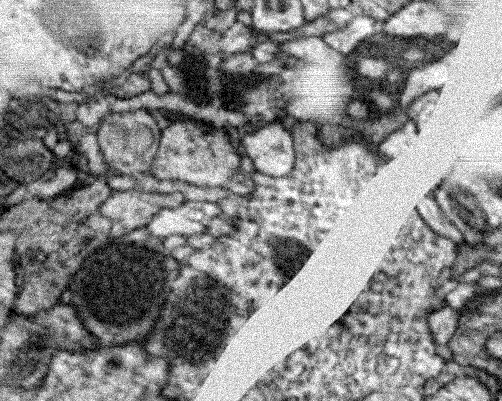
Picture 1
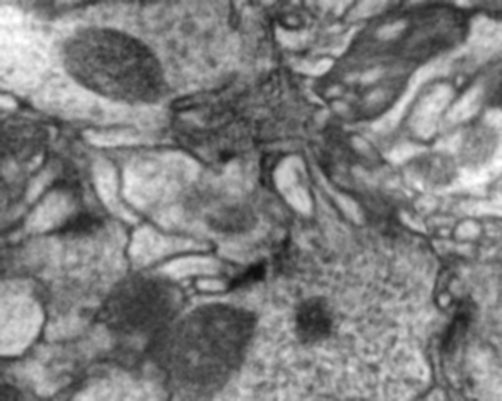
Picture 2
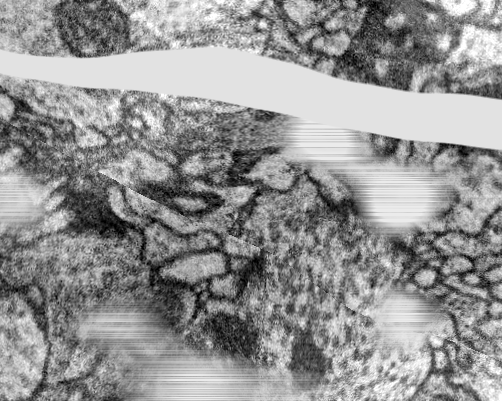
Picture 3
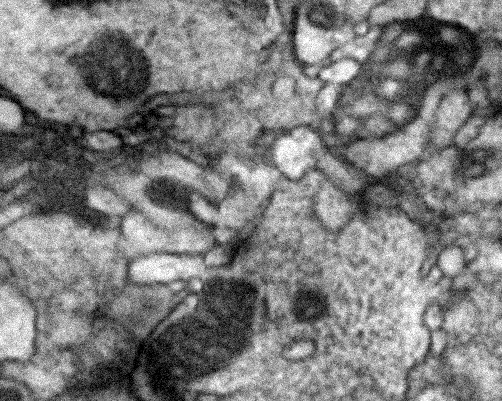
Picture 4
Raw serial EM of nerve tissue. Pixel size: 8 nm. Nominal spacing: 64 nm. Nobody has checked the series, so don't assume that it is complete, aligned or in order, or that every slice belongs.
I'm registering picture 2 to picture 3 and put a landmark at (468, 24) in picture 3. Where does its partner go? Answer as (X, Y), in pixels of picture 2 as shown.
(480, 15)

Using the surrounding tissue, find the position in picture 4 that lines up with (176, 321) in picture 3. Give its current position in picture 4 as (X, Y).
(156, 313)

